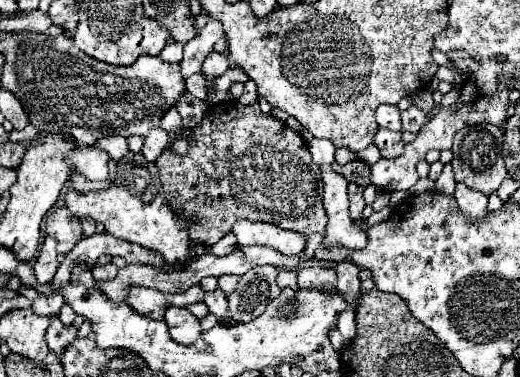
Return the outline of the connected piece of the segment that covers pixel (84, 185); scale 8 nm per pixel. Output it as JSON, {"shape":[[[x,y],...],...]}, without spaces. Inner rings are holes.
{"shape":[[[72,172],[72,182],[74,182],[74,188],[76,188],[78,192],[90,192],[90,190],[105,189],[111,185],[108,179],[103,182],[90,182],[90,180],[84,178],[84,174],[80,174],[80,172],[78,172],[78,174]]]}

